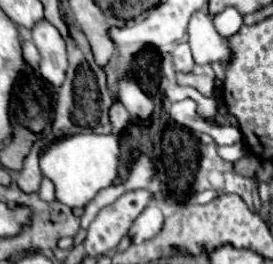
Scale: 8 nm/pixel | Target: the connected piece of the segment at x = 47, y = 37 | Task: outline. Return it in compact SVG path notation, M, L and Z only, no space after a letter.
M44 20L44 24L36 24L36 28L32 28L32 40L42 56L40 60L42 78L50 82L54 88L60 88L68 68L64 38L48 20Z

